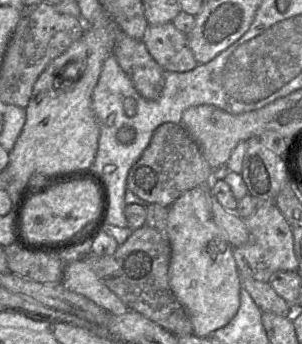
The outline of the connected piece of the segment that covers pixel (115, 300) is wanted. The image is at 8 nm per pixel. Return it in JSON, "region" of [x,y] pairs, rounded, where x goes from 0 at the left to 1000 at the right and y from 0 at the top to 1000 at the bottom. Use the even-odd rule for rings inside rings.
{"region":[[[278,750],[215,773],[202,820],[228,843],[295,866],[374,916],[437,901],[325,808]]]}

